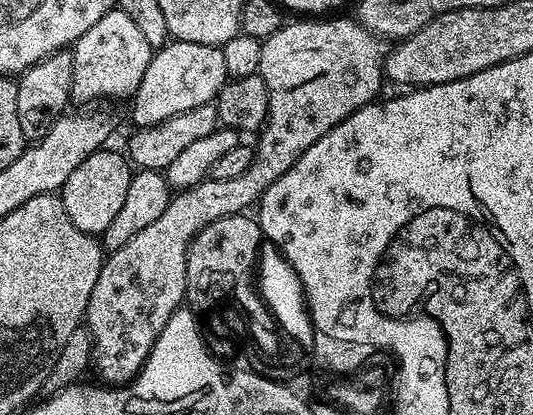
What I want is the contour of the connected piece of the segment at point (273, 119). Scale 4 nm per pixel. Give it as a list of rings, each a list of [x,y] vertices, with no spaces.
[[[306,17],[298,21],[302,23],[290,23],[290,21],[286,21],[283,22],[279,31],[272,33],[269,37],[262,40],[258,76],[264,81],[264,89],[266,90],[266,121],[263,123],[261,132],[257,136],[257,139],[259,138],[258,147],[256,146],[254,156],[248,165],[248,169],[244,169],[244,173],[240,173],[240,177],[231,177],[229,181],[220,181],[219,179],[207,177],[196,185],[181,188],[181,190],[171,198],[168,209],[164,209],[164,213],[160,213],[160,217],[156,217],[156,221],[152,221],[152,225],[147,225],[145,229],[140,229],[140,233],[136,233],[136,237],[132,237],[132,241],[128,241],[128,245],[124,245],[120,249],[109,252],[108,258],[103,262],[102,268],[100,269],[100,277],[96,277],[96,285],[92,285],[92,297],[88,297],[86,318],[84,320],[85,330],[90,332],[92,371],[95,371],[95,373],[102,378],[99,380],[101,380],[103,384],[125,385],[130,383],[135,375],[138,374],[141,367],[146,364],[147,357],[152,353],[152,345],[160,337],[164,325],[168,325],[170,318],[183,306],[186,298],[186,248],[189,247],[192,240],[198,236],[200,229],[212,225],[212,221],[220,221],[220,217],[241,215],[249,212],[251,208],[261,200],[262,194],[280,177],[284,177],[284,173],[288,173],[288,169],[292,169],[292,165],[296,165],[296,161],[300,156],[303,155],[309,147],[316,145],[316,141],[320,141],[320,137],[324,137],[324,133],[328,133],[336,125],[340,125],[340,121],[344,121],[349,115],[356,113],[356,109],[373,103],[379,98],[378,90],[381,89],[382,83],[384,84],[384,64],[388,50],[387,44],[383,42],[379,36],[373,35],[370,30],[353,18],[350,18],[351,20],[330,18],[334,17]]]

